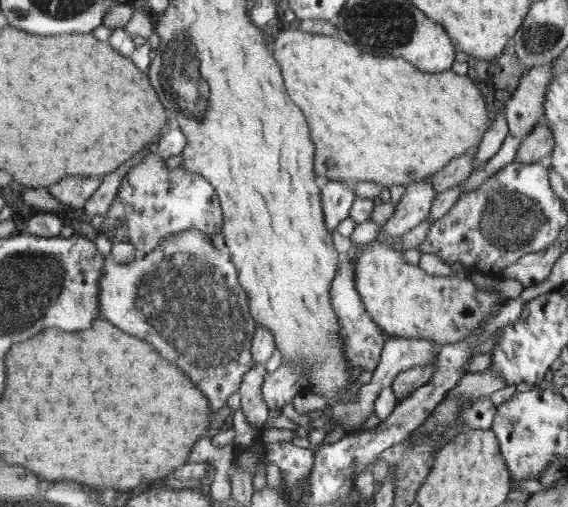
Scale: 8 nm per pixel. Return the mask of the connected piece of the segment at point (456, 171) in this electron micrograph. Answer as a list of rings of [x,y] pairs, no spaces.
[[[475,149],[464,152],[462,156],[452,159],[452,162],[446,168],[432,176],[432,184],[434,184],[438,195],[458,186],[471,174],[475,154]]]

